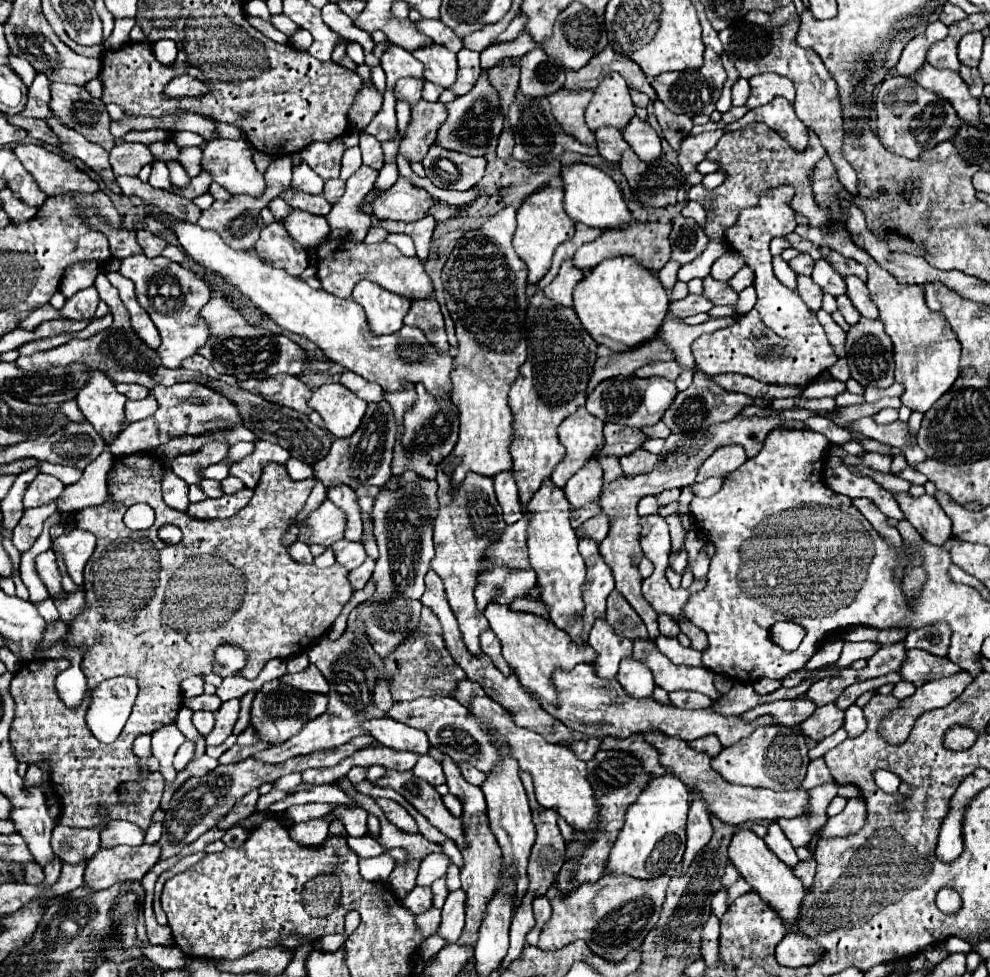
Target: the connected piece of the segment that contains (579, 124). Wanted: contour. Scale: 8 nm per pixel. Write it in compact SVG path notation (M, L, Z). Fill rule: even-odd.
M565 88L549 94L549 102L553 108L555 120L561 124L561 128L575 136L579 142L587 146L595 146L595 134L587 128L583 112L585 106L591 100L593 90L579 90L579 92L569 92Z

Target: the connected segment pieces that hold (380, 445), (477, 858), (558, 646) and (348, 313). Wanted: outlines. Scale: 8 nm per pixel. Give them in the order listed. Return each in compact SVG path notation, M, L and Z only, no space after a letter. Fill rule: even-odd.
M383 400L379 406L369 404L365 418L359 430L351 438L337 438L329 450L329 454L313 464L315 476L325 484L325 488L347 484L353 490L363 486L383 486L391 478L391 458L393 458L393 444L397 434L397 422L393 416L391 406Z
M443 756L441 766L443 766L445 778L447 778L449 792L453 796L457 796L461 800L461 804L463 804L461 822L465 826L465 840L469 842L469 846L463 850L465 866L461 870L461 884L463 884L463 892L467 896L467 900L465 900L465 916L467 918L465 918L463 934L461 934L461 938L457 942L459 942L459 946L475 946L477 944L477 936L479 936L479 926L481 926L481 922L483 922L483 918L487 914L487 904L495 896L495 890L497 890L497 884L499 884L501 848L499 848L495 836L491 834L489 826L485 824L487 822L487 812L485 812L487 806L485 806L485 796L483 796L481 788L465 782L465 778L461 776L459 766L449 756Z
M489 602L485 608L485 618L489 620L491 630L497 634L501 646L503 646L503 658L515 668L519 682L531 690L533 694L545 698L547 702L555 702L557 692L551 684L551 672L561 666L563 670L571 670L573 664L591 662L595 658L593 650L589 646L575 644L569 634L553 626L553 622L525 612L513 612L509 606L501 606L497 602Z
M167 222L173 230L175 230L175 234L177 234L177 238L179 238L179 242L181 242L181 246L183 246L183 250L197 262L197 264L201 264L201 266L205 266L207 270L213 270L213 272L217 272L217 274L221 274L225 280L227 280L227 284L229 286L233 286L233 288L237 288L247 300L251 300L261 312L265 312L275 324L279 324L281 328L285 328L285 330L289 330L289 332L295 332L295 334L299 334L299 336L305 336L307 340L311 340L313 344L317 344L323 352L325 352L325 356L329 358L329 360L333 360L333 362L337 362L337 364L341 364L343 368L347 368L347 370L351 370L351 372L355 372L355 374L359 374L359 376L363 376L365 380L369 380L369 382L377 382L385 392L395 392L395 390L399 390L399 388L403 388L403 384L405 382L413 382L413 384L425 384L425 388L429 390L429 394L433 394L433 396L439 396L443 390L445 392L451 392L451 378L449 378L449 374L451 374L451 370L453 370L453 356L451 354L439 354L437 350L433 350L433 346L429 346L429 342L427 342L427 338L425 338L425 334L421 332L421 330L417 330L417 328L411 328L411 326L403 326L399 332L395 332L395 334L391 334L391 336L373 336L371 332L369 332L369 326L367 326L367 322L365 322L365 312L361 310L361 306L357 306L357 302L353 302L353 298L347 298L347 300L343 300L343 298L335 298L333 294L329 294L329 292L325 292L325 290L313 290L311 286L307 286L303 280L299 280L299 278L293 278L293 276L289 276L289 274L285 274L285 270L281 270L281 268L277 268L277 266L273 266L273 264L267 264L267 262L263 262L263 260L259 260L257 258L257 254L251 250L251 252L245 252L245 250L233 250L233 248L229 248L225 242L221 242L221 238L219 238L219 234L217 232L213 232L213 230L203 230L201 226L197 226L197 224L189 224L189 222Z

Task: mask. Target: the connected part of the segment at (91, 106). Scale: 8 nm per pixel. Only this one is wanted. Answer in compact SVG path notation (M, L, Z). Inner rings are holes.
M51 84L49 108L53 116L83 134L89 142L113 148L113 134L109 132L109 114L101 98L89 96L85 88L69 84Z

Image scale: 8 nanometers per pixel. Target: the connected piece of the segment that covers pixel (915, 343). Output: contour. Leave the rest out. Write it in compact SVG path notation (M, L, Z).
M835 222L825 228L813 228L813 226L797 226L795 232L811 242L817 242L819 246L829 246L837 250L839 254L857 260L863 264L869 272L867 288L871 292L873 302L877 304L881 312L881 322L885 324L885 332L893 340L893 354L895 354L895 382L901 382L905 392L901 396L903 406L915 412L927 412L957 380L959 376L959 354L961 346L957 340L957 334L951 330L945 316L939 312L931 312L925 304L925 292L921 286L909 286L899 284L887 270L883 270L873 258L855 246L851 240L847 228L841 222Z

